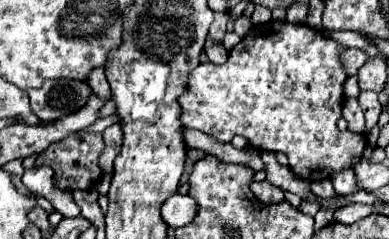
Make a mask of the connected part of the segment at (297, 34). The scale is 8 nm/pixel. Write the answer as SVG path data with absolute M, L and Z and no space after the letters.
M288 21L254 25L230 51L230 57L224 65L200 63L190 73L188 89L180 97L180 119L184 127L200 129L222 143L232 141L234 135L242 135L258 151L282 151L288 157L292 173L306 181L328 179L344 169L352 169L352 165L356 165L364 155L366 135L340 131L336 125L342 117L342 85L346 81L346 73L338 59L342 49L344 47L340 43L308 25L296 25Z

